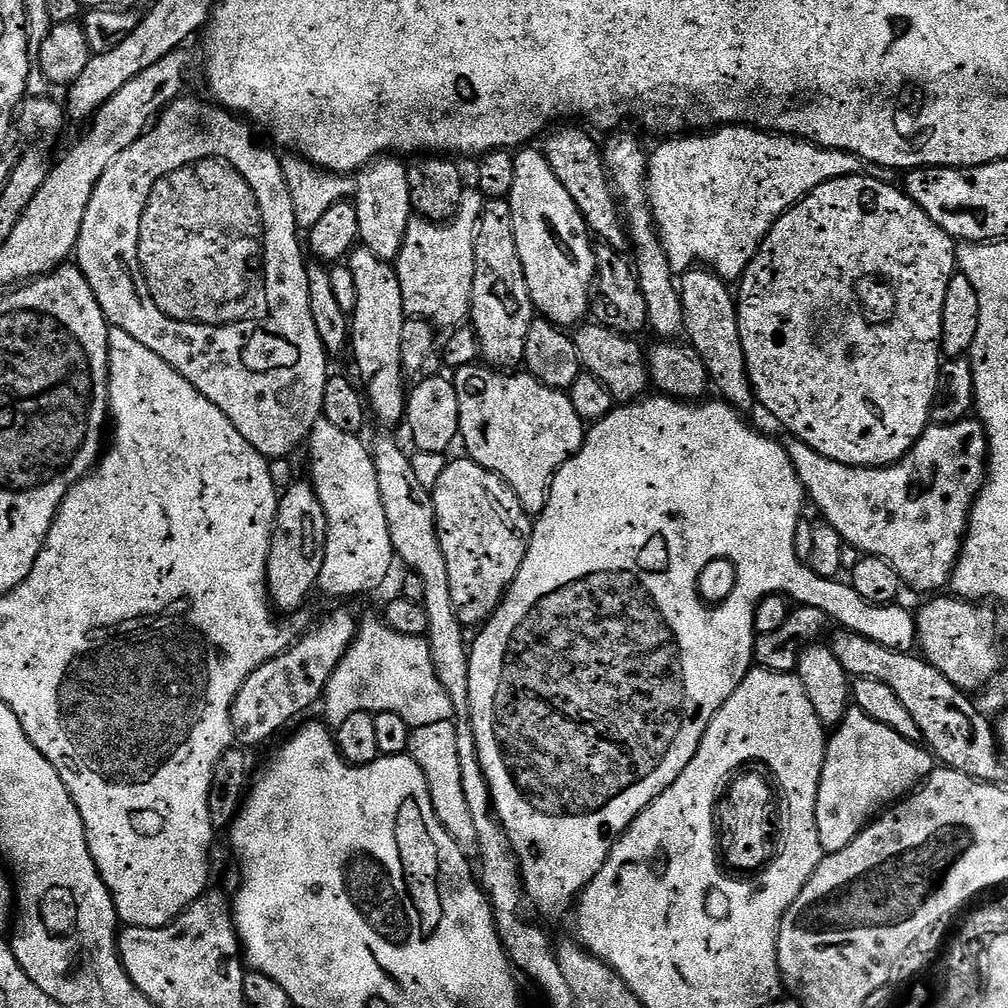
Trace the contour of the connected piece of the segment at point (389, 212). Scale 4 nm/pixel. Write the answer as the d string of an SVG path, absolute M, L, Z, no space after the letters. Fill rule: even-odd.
M381 158L372 161L359 173L354 189L354 203L358 214L359 243L369 248L378 258L389 262L400 255L406 238L408 223L414 213L410 202L408 164L400 158Z

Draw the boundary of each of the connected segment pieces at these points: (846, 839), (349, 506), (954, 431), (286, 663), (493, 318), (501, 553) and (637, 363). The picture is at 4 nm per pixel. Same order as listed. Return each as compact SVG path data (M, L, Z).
M849 707L840 725L827 737L824 765L820 767L816 813L818 842L822 842L822 850L826 854L846 850L846 846L850 846L850 842L858 838L858 834L872 823L877 814L883 813L889 806L917 791L933 770L934 757L927 747L921 746L917 741L902 738L902 734L870 718L862 709Z
M326 419L314 422L314 430L308 437L306 445L307 451L312 451L312 477L310 483L315 488L318 498L322 502L322 510L328 519L328 541L326 542L326 550L324 551L324 565L322 566L322 574L320 575L319 591L324 591L328 596L360 596L363 592L372 592L375 588L380 588L384 584L384 579L392 572L392 564L394 565L394 553L392 543L390 542L390 530L386 526L386 510L382 510L382 494L378 490L378 474L376 463L372 460L372 454L369 445L364 444L360 436L354 434L345 434L344 436L336 436L338 429Z
M969 418L959 420L953 424L929 423L926 431L917 438L916 445L897 464L889 464L887 468L859 468L858 466L850 466L842 462L834 462L834 458L830 458L826 454L818 454L818 450L814 450L796 436L789 435L787 439L783 441L784 449L788 451L790 462L802 482L811 507L813 504L824 515L821 516L823 523L834 526L834 530L838 530L838 534L844 539L845 544L856 547L865 556L877 556L886 562L890 562L890 566L894 566L894 570L898 570L901 581L907 587L909 584L916 592L932 592L928 594L936 594L949 587L952 572L956 569L956 559L960 557L960 545L964 543L964 538L968 535L968 517L971 513L972 505L976 503L976 498L980 495L980 490L984 487L986 479L988 439L984 433L984 426L980 423L979 419Z
M336 610L328 616L309 636L304 636L300 641L293 643L287 652L280 653L270 662L258 666L254 674L242 682L242 690L232 703L232 735L235 743L240 746L257 746L264 744L271 736L276 736L295 716L300 716L315 700L319 701L324 695L324 688L330 682L338 662L345 656L346 650L352 645L358 627L357 617L353 617L348 610Z
M485 199L480 215L480 224L476 227L476 245L474 246L474 290L472 291L472 311L470 326L480 339L480 354L485 365L497 370L516 370L524 363L526 334L534 319L534 309L530 290L526 286L526 274L522 270L522 258L518 258L518 245L514 236L514 220L511 218L511 206L507 199Z
M467 458L450 461L441 470L436 485L433 483L430 491L436 507L436 529L440 532L442 554L450 574L450 598L454 602L454 614L458 614L461 624L465 626L483 626L498 610L526 558L528 544L532 541L533 517L522 510L514 490L501 476Z
M599 322L588 323L581 323L574 332L581 369L594 374L594 378L598 378L598 382L602 382L602 386L610 390L613 401L631 402L643 397L650 388L645 349L640 349L635 344L637 341L633 337L625 336L623 332L615 332Z

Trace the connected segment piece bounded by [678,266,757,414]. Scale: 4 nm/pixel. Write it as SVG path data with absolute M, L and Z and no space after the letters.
M707 266L689 268L679 281L680 301L684 311L684 332L687 343L702 358L711 387L741 414L748 414L757 403L748 377L746 354L742 350L742 334L736 313L737 297L722 277Z

